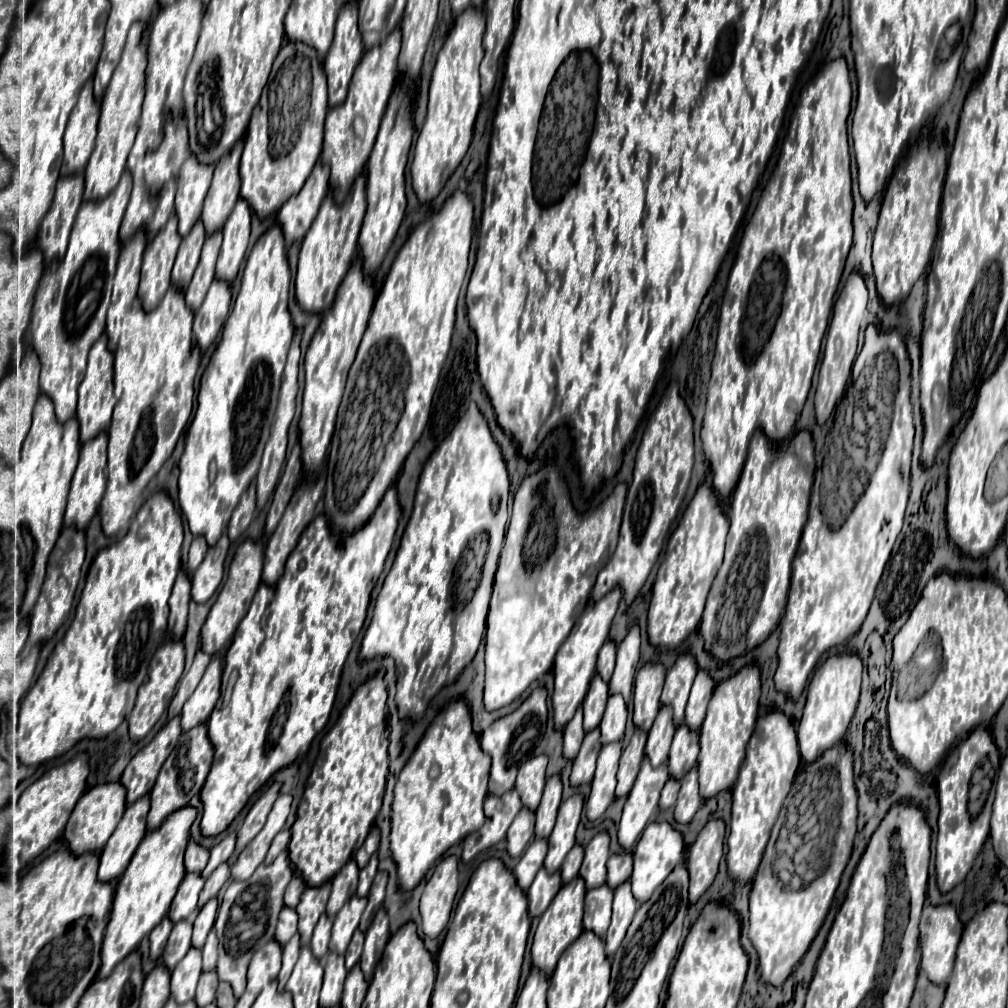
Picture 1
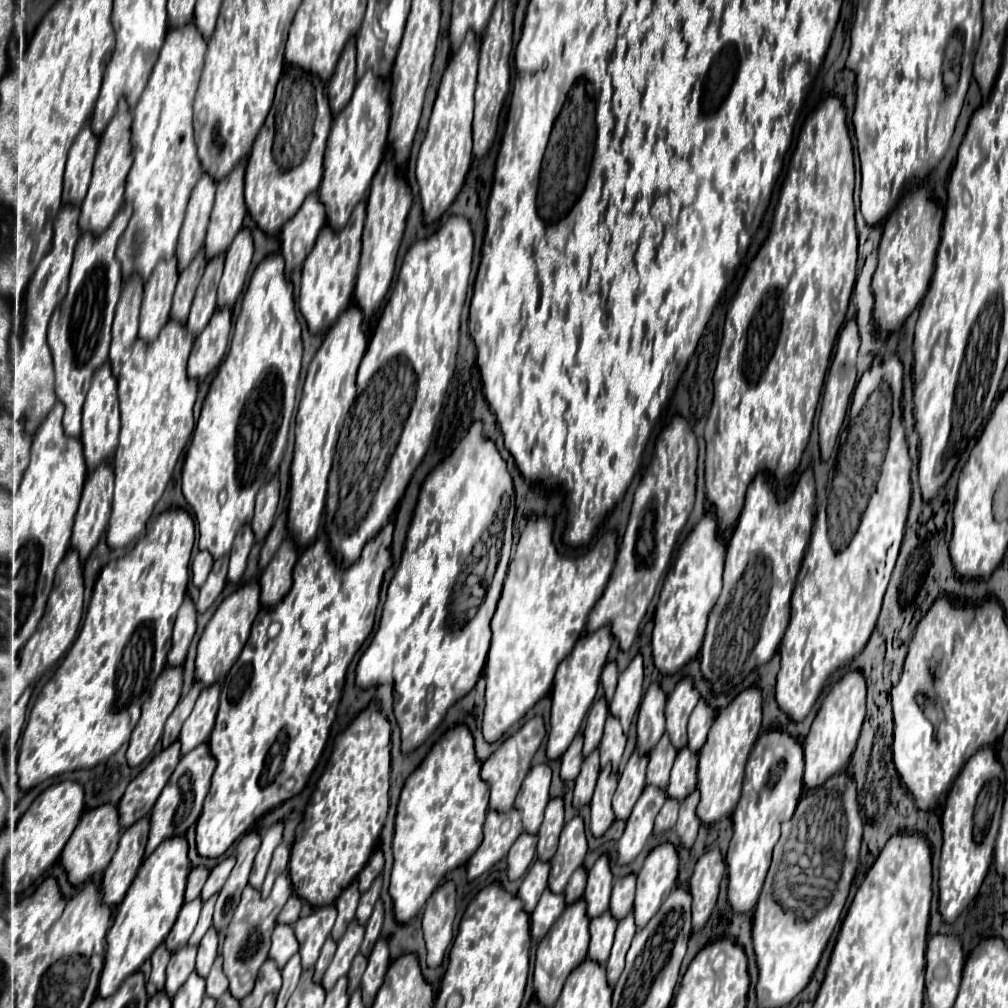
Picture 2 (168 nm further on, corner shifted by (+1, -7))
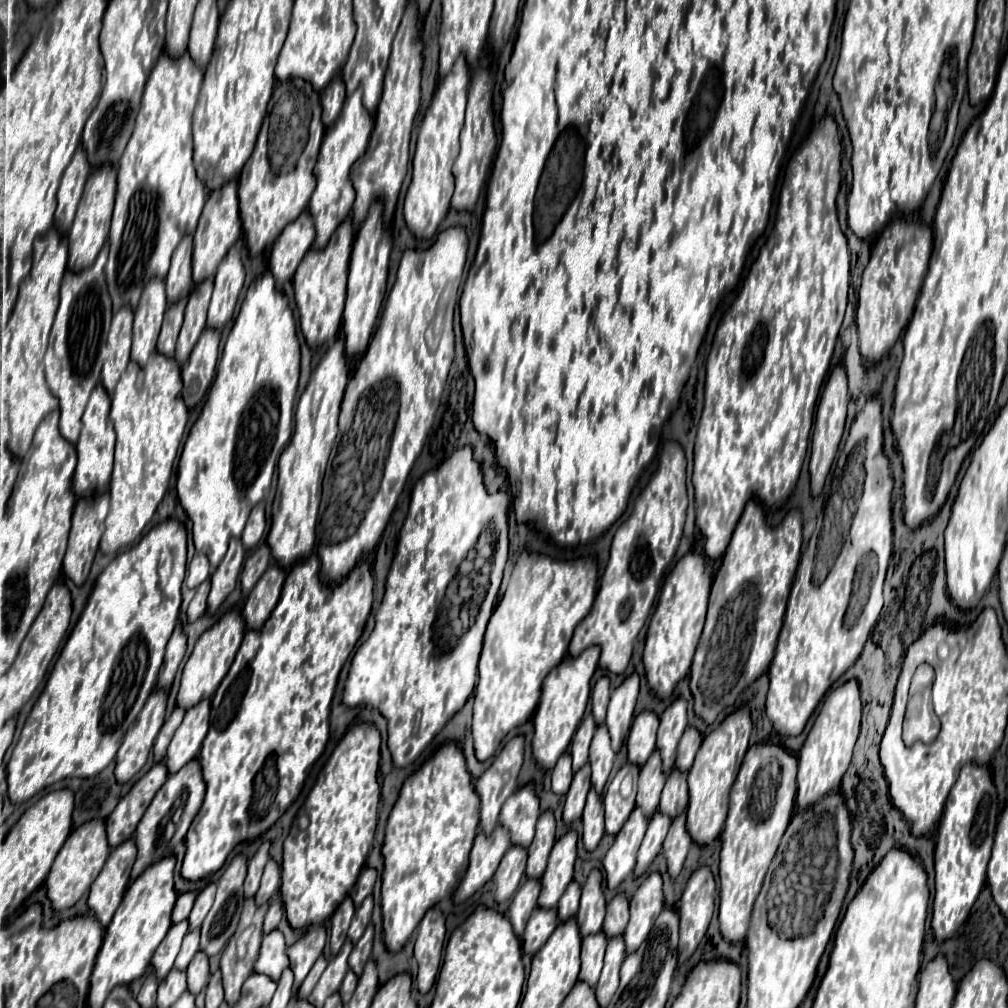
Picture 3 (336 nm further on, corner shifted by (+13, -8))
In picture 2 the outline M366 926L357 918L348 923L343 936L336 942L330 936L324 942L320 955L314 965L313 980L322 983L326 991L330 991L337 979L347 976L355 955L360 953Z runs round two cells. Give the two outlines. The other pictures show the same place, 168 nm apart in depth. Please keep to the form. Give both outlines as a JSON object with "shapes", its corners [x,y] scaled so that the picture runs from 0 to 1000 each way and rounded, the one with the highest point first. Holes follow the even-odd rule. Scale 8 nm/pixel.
{"shapes":[[[[354,911],[345,916],[340,929],[334,935],[334,939],[328,956],[324,958],[319,969],[320,980],[327,983],[334,971],[344,968],[352,947],[357,945],[363,919],[358,918]]],[[[327,929],[321,935],[319,941],[317,942],[317,947],[312,957],[312,968],[311,972],[314,975],[319,975],[319,969],[324,961],[324,958],[328,956],[330,948],[332,946],[334,939],[334,935]]]]}

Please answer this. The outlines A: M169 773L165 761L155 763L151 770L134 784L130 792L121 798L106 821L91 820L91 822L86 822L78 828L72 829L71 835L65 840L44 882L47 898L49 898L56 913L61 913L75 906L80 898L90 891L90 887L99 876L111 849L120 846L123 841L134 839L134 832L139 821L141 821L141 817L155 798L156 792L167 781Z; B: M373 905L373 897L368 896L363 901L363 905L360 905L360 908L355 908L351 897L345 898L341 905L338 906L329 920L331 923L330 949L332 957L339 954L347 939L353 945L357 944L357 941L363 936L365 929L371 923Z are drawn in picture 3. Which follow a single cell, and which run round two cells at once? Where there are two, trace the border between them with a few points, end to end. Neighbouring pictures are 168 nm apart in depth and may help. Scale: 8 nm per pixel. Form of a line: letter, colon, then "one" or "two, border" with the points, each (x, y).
A: two, border (104, 821), (107, 842), (112, 848)
B: two, border (356, 909), (346, 931), (348, 938)

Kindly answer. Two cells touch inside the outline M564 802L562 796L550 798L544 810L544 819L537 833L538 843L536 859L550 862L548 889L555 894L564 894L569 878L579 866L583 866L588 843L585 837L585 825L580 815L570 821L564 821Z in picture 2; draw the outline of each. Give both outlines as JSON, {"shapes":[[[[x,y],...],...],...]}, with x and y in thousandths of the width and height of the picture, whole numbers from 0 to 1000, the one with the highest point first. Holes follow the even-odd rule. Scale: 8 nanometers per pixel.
{"shapes":[[[[558,790],[546,792],[540,804],[540,813],[533,826],[532,852],[546,855],[554,840],[560,817],[560,796]]],[[[575,809],[563,814],[556,827],[550,851],[546,853],[544,882],[551,887],[560,887],[564,871],[574,859],[578,859],[583,836],[580,818]]]]}

